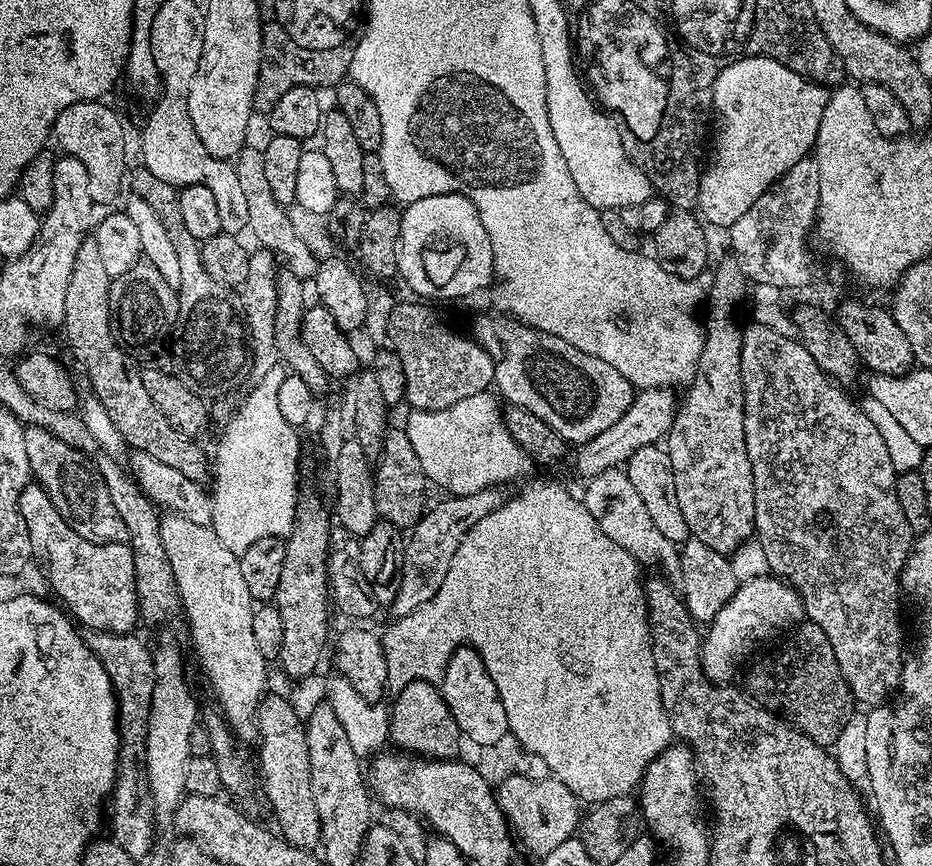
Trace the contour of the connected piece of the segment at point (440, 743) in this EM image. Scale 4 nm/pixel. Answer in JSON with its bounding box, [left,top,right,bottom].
[390,680,462,758]

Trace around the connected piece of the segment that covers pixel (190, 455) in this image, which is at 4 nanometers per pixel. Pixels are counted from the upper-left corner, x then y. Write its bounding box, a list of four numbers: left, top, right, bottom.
[62,238,210,481]

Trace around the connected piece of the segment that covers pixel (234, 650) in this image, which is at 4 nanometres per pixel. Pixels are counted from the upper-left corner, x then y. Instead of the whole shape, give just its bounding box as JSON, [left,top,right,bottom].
[160,514,269,742]

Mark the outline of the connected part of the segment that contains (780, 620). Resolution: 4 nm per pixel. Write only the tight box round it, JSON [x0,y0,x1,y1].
[702,574,804,682]

